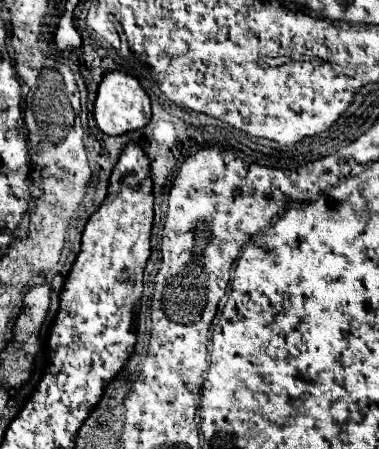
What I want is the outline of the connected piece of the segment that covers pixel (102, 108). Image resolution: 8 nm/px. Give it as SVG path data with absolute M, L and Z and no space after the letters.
M108 71L102 77L102 83L98 87L98 97L94 103L94 117L96 117L98 127L106 135L120 135L132 129L140 129L150 121L150 97L134 75L122 73L122 71Z

